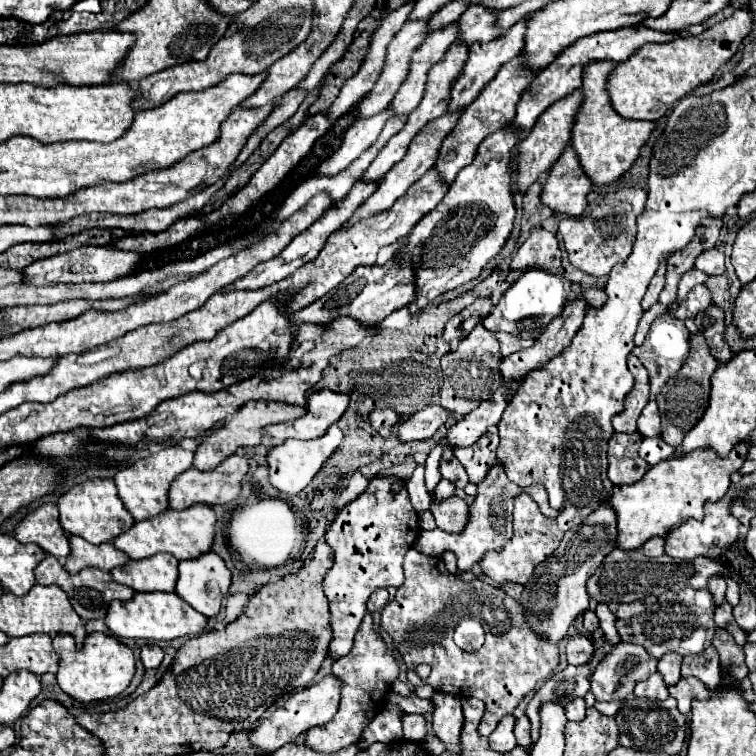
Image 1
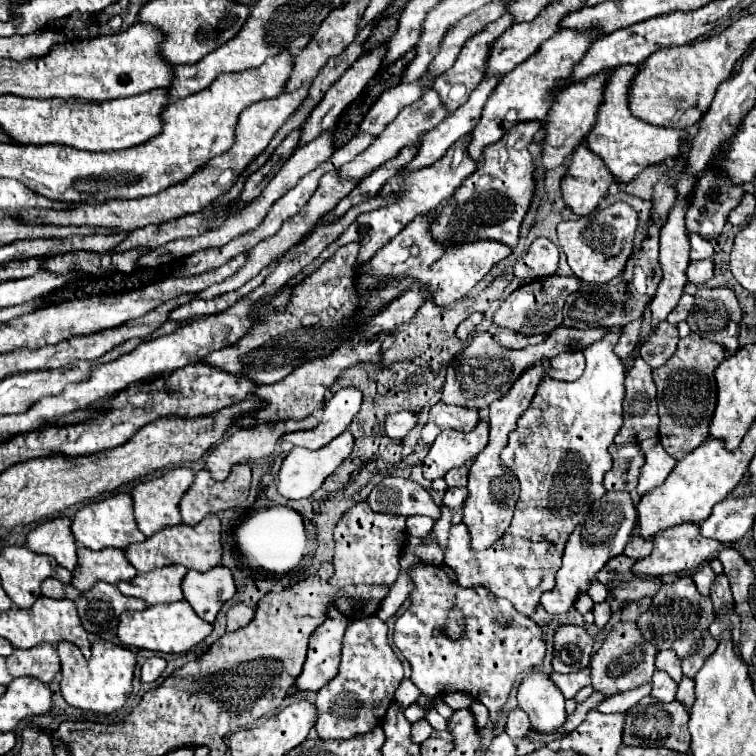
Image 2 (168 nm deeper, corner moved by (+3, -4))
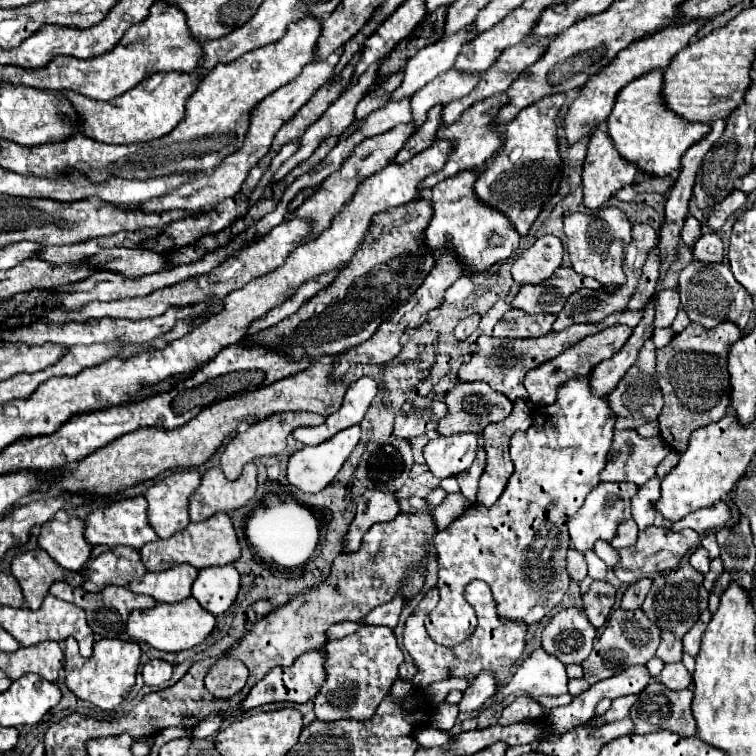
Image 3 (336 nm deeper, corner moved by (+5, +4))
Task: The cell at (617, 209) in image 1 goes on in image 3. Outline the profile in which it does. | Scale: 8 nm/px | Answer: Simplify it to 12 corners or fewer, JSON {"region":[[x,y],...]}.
{"region":[[616,206],[564,218],[578,274],[622,286],[632,222]]}

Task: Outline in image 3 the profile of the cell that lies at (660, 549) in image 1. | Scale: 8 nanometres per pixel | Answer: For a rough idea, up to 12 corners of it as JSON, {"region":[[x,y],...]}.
{"region":[[630,518],[620,524],[612,548],[622,550],[638,540],[638,526]]}

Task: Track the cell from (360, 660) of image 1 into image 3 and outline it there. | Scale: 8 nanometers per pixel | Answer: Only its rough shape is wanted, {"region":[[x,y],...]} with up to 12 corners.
{"region":[[388,626],[328,642],[318,720],[370,720],[404,654]]}

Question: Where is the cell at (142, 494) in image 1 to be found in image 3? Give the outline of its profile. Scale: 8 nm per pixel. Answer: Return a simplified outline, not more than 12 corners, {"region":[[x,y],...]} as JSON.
{"region":[[200,472],[164,476],[144,492],[160,538],[190,524]]}

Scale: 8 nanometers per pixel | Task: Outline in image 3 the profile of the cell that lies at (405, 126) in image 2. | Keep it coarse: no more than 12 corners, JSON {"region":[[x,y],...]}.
{"region":[[452,68],[412,94],[414,128],[432,106],[464,98],[480,76]]}

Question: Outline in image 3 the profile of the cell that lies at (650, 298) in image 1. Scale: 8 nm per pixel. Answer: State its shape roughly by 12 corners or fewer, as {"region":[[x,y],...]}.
{"region":[[578,290],[554,330],[624,312],[632,292]]}

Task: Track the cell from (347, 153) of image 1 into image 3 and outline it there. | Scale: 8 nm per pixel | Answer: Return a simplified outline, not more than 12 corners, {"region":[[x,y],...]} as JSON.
{"region":[[466,30],[422,48],[404,68],[390,100],[412,96],[450,70]]}

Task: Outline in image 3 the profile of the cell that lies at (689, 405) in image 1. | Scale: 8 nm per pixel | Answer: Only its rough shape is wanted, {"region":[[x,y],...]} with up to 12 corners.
{"region":[[732,322],[656,352],[660,438],[686,452],[728,410]]}

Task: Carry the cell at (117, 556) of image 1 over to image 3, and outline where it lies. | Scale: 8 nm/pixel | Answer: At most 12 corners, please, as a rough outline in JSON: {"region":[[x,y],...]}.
{"region":[[92,546],[82,588],[128,586],[146,572],[138,550]]}

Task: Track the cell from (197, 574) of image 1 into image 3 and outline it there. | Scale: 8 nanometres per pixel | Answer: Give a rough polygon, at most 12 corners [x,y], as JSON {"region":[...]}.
{"region":[[230,564],[202,568],[192,596],[214,616],[236,600],[240,576]]}

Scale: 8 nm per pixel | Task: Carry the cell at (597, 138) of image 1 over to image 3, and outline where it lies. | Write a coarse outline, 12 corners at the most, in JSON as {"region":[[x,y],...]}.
{"region":[[660,70],[628,82],[606,120],[650,176],[680,168],[710,130],[668,112]]}

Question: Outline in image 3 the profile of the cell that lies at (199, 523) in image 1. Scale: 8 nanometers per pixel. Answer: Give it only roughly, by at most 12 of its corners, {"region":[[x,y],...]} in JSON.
{"region":[[216,512],[140,548],[144,566],[224,566],[240,558],[230,516]]}

